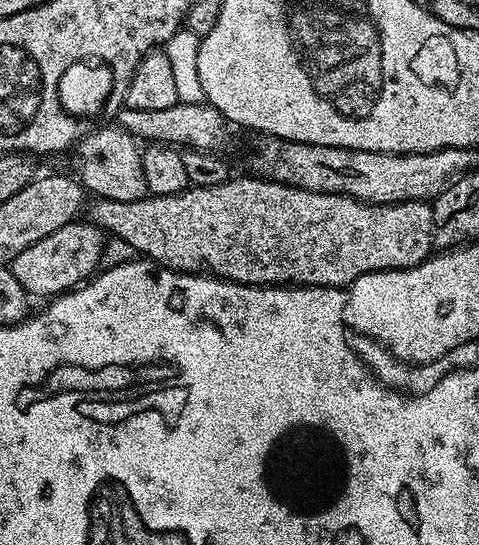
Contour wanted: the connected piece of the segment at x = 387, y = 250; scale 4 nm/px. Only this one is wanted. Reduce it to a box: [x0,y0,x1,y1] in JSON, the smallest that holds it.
[86,175,434,289]

